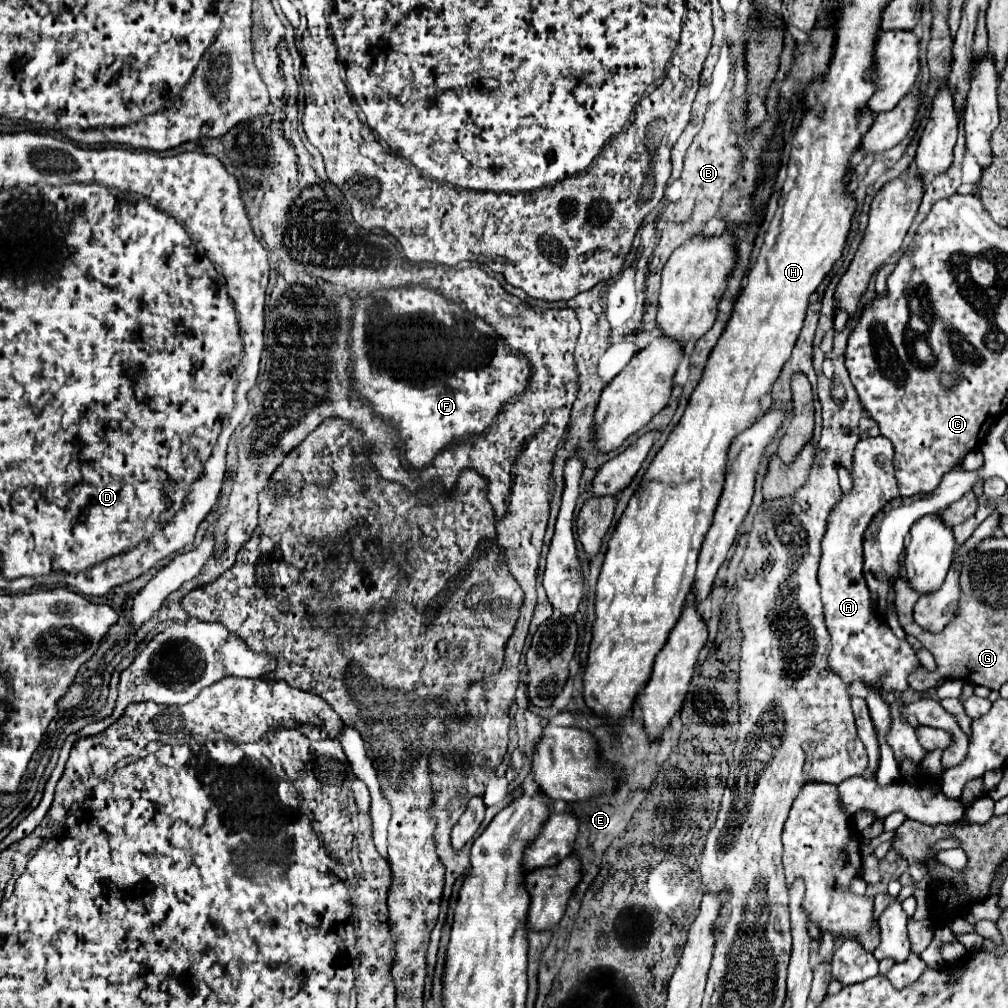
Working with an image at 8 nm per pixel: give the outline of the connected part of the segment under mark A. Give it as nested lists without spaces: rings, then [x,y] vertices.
[[[884,436],[862,438],[854,450],[854,488],[848,496],[832,508],[828,518],[828,530],[822,538],[822,560],[818,568],[818,582],[822,588],[822,602],[826,614],[826,626],[832,636],[830,640],[830,668],[838,672],[844,682],[878,682],[884,674],[882,690],[904,692],[908,688],[908,676],[920,668],[920,660],[906,640],[898,640],[890,626],[878,622],[870,608],[870,592],[862,572],[862,540],[870,520],[900,494],[896,488],[892,442]]]

